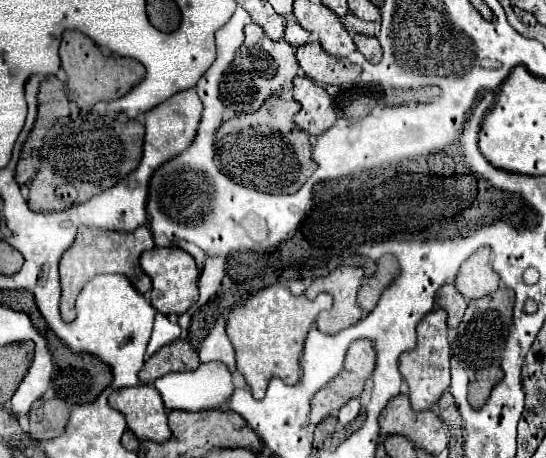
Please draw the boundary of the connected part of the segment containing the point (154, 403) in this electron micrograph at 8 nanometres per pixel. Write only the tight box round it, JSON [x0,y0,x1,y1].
[108,384,170,442]

